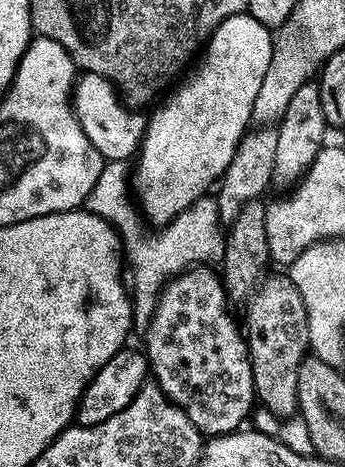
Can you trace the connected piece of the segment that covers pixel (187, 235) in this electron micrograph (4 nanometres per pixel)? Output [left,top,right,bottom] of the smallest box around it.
[85,161,226,336]

